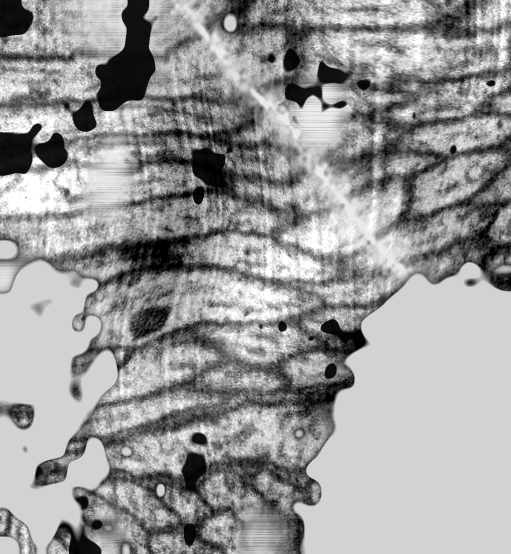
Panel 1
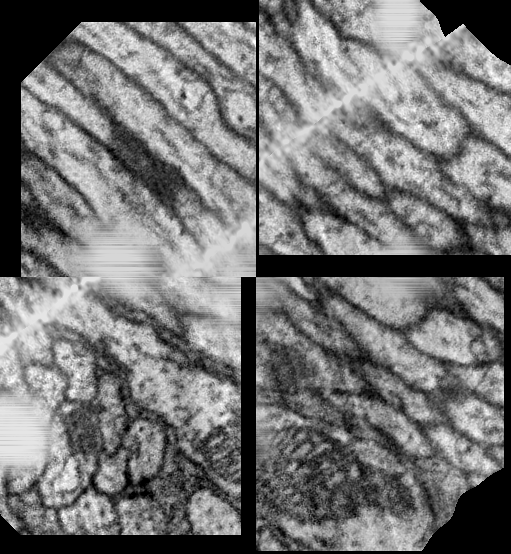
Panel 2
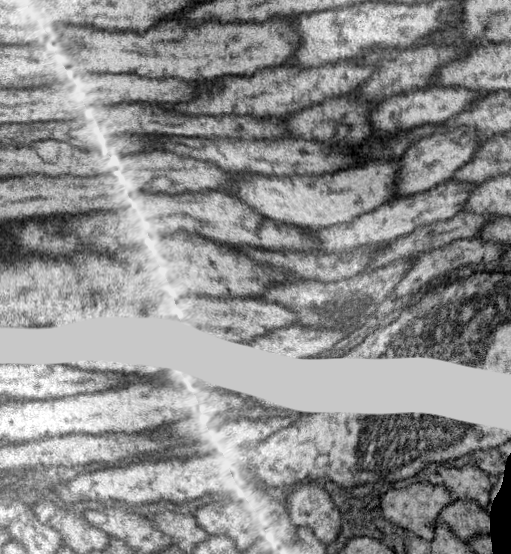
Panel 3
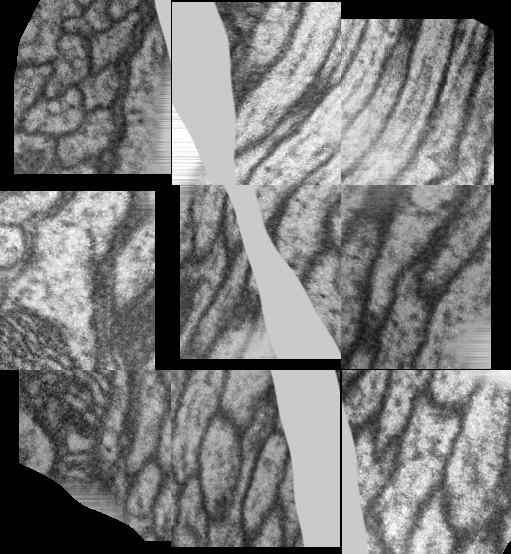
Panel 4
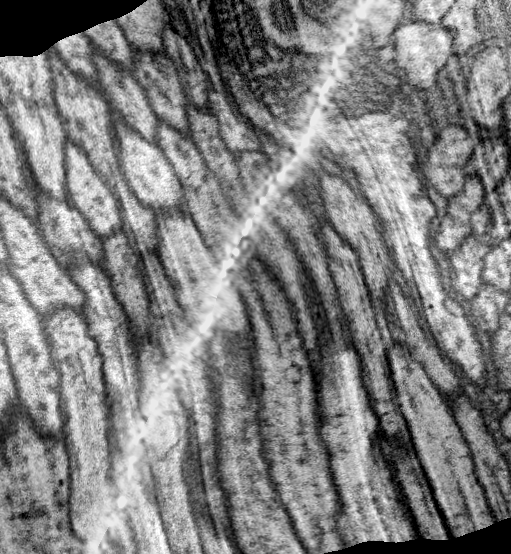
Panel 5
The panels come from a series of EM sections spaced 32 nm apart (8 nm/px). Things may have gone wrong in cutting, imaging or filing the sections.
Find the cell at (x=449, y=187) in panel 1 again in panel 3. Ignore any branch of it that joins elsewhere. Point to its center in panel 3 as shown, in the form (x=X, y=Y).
(x=435, y=161)

